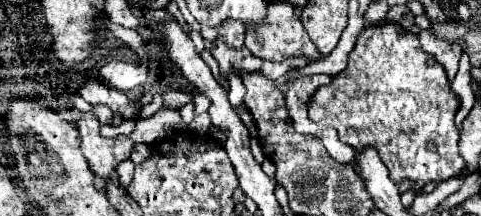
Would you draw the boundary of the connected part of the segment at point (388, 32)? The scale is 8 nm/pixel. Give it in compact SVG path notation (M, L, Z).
M379 23L379 25L369 25L369 27L365 27L365 29L359 33L353 51L349 53L347 67L345 67L339 75L335 75L329 85L321 85L321 87L309 97L309 101L307 101L307 111L309 111L309 117L315 119L321 127L335 127L337 133L339 133L339 139L341 139L343 143L351 145L353 149L359 151L359 149L363 149L365 145L373 145L373 147L379 151L381 161L387 165L391 181L399 183L401 179L409 177L409 179L415 181L415 187L413 187L415 193L421 193L421 191L423 191L423 185L425 185L427 181L437 181L437 183L441 183L441 181L445 181L445 179L449 179L449 177L455 177L455 175L459 175L459 173L465 171L465 161L463 161L463 157L459 155L459 131L457 131L457 127L455 127L455 123L453 123L455 113L457 113L457 99L455 99L455 95L453 95L451 89L449 89L449 81L447 81L447 75L443 73L443 65L439 65L433 55L423 53L417 35L411 33L411 31L405 31L401 25L395 25L395 23Z

